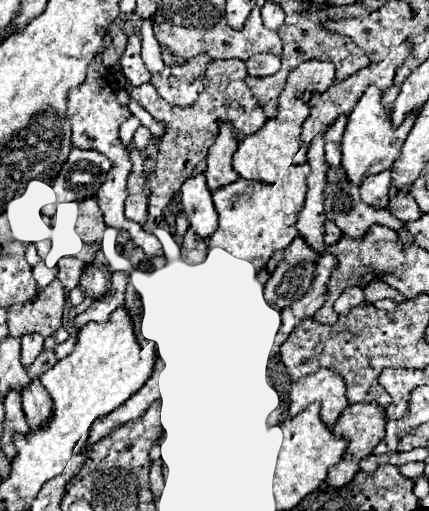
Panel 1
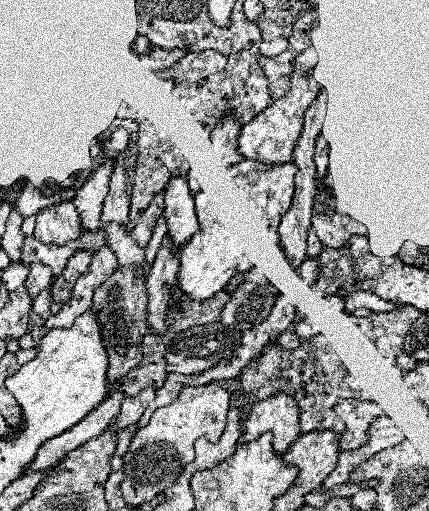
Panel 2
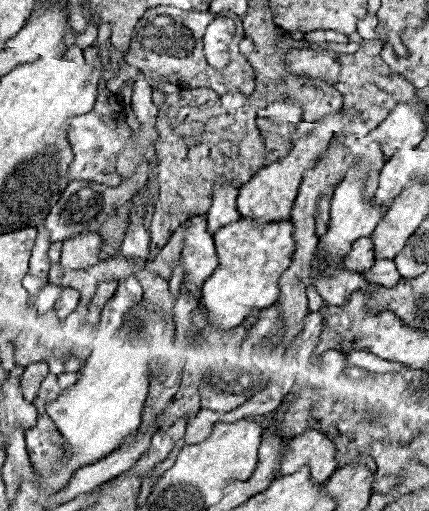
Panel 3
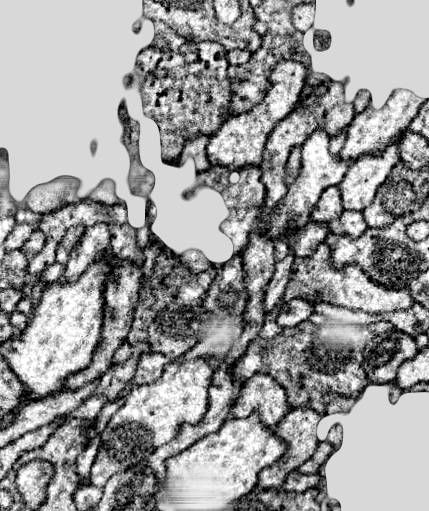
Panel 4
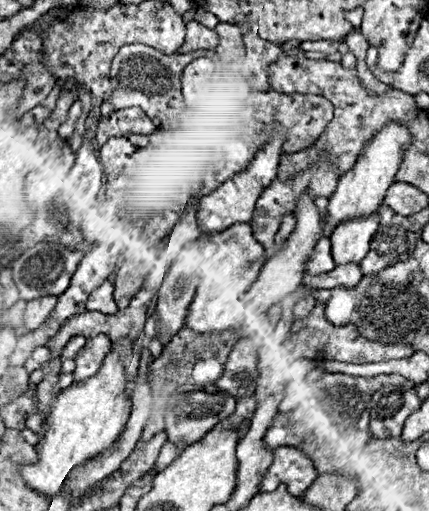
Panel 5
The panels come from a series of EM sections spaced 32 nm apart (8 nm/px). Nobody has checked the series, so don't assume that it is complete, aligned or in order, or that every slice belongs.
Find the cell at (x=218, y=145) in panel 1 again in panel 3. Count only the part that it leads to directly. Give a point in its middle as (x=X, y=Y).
(x=223, y=210)

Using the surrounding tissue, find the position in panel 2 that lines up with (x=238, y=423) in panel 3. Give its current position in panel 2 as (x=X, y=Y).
(x=207, y=385)

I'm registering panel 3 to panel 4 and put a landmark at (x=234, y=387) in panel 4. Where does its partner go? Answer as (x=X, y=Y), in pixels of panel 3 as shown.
(x=285, y=443)

